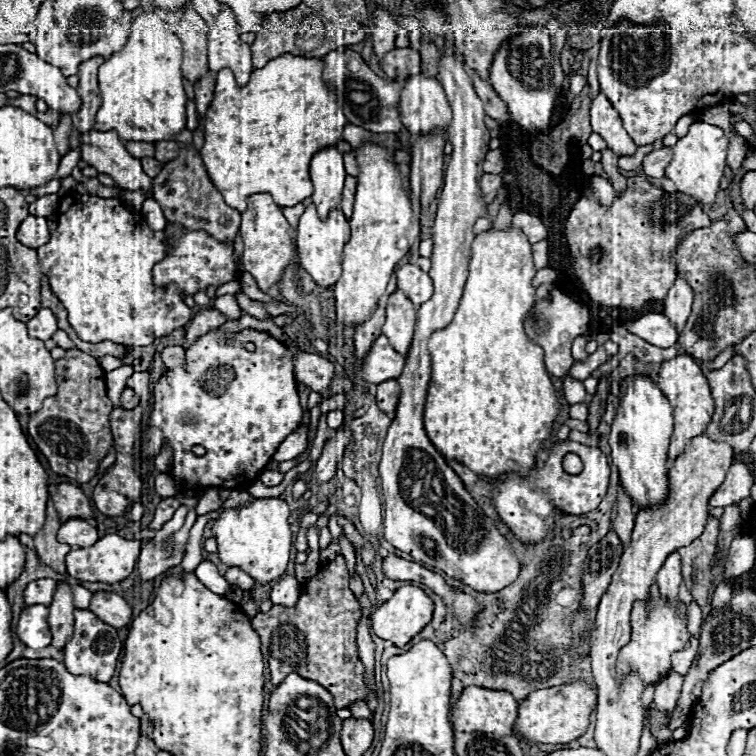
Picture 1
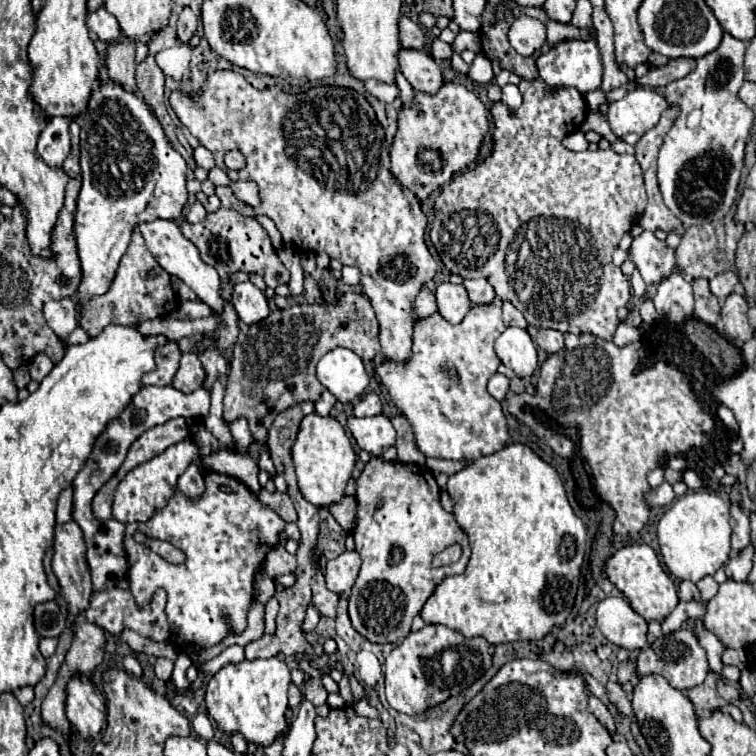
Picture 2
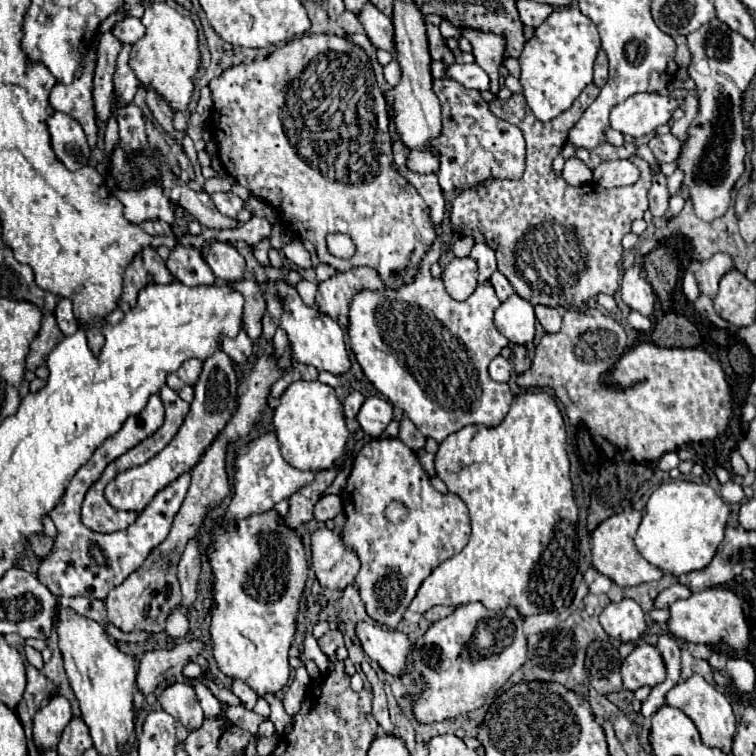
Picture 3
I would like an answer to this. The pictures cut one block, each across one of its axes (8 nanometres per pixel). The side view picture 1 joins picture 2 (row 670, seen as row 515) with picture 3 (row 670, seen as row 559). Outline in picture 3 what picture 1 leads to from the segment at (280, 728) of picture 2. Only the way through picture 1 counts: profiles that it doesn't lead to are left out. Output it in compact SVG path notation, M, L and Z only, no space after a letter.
M268 510L264 514L256 514L252 518L246 518L242 522L238 522L238 530L236 532L228 532L224 526L216 526L214 528L214 540L212 540L212 552L210 552L210 566L212 566L212 574L214 574L214 602L216 608L212 612L212 626L210 626L210 638L212 638L212 648L214 648L214 658L218 662L218 668L222 674L226 674L228 678L236 678L246 682L258 696L264 694L278 694L290 680L290 672L288 672L288 650L294 638L294 616L298 612L298 598L302 594L306 576L308 576L308 564L306 564L306 554L304 554L304 546L302 540L298 538L298 534L286 526L280 524L280 516L274 510Z

